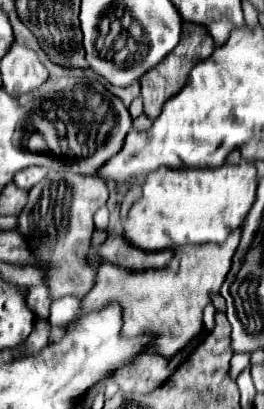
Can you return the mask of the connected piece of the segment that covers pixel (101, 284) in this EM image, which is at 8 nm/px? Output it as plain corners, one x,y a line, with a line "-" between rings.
236,229
224,243
202,245
202,255
184,255
184,247
174,249
172,261
158,271
124,271
110,263
100,265
100,273
92,291
84,297
84,313
100,311
108,303
120,303
124,309
124,337
150,335
152,347
166,359
176,357
192,337
202,329
202,311
210,303
210,295
218,293
230,267
232,255
240,243
240,229

